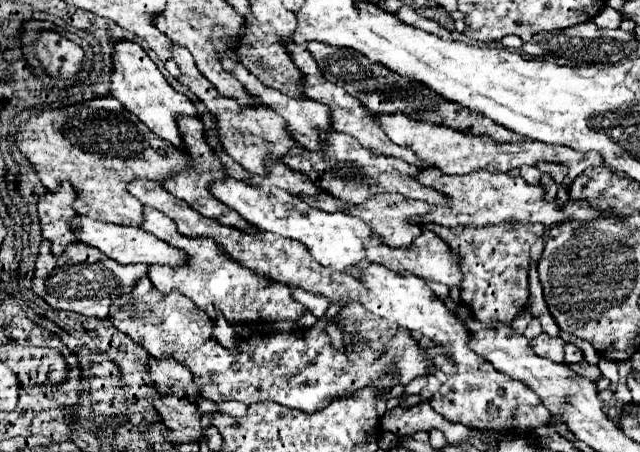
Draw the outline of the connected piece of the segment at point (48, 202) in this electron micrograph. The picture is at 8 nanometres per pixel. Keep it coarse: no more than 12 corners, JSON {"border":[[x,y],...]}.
{"border":[[63,184],[37,204],[43,238],[61,256],[77,242],[75,188]]}

